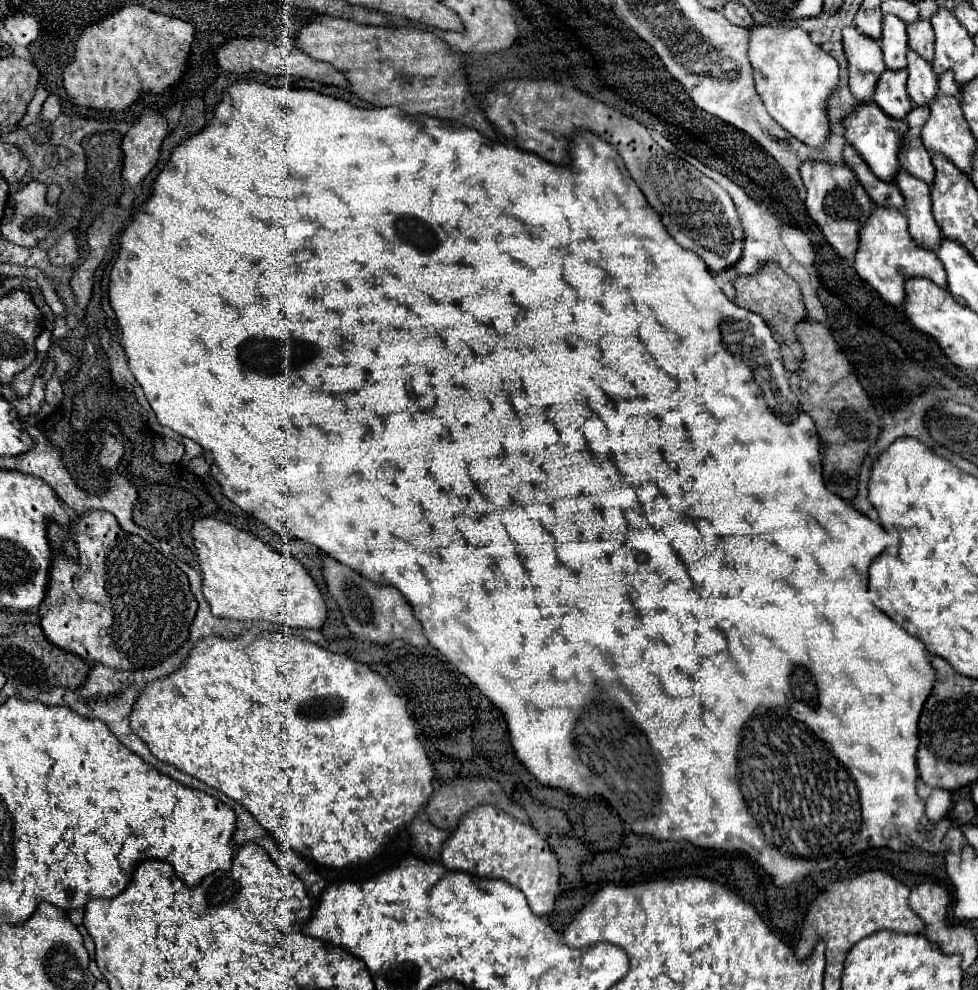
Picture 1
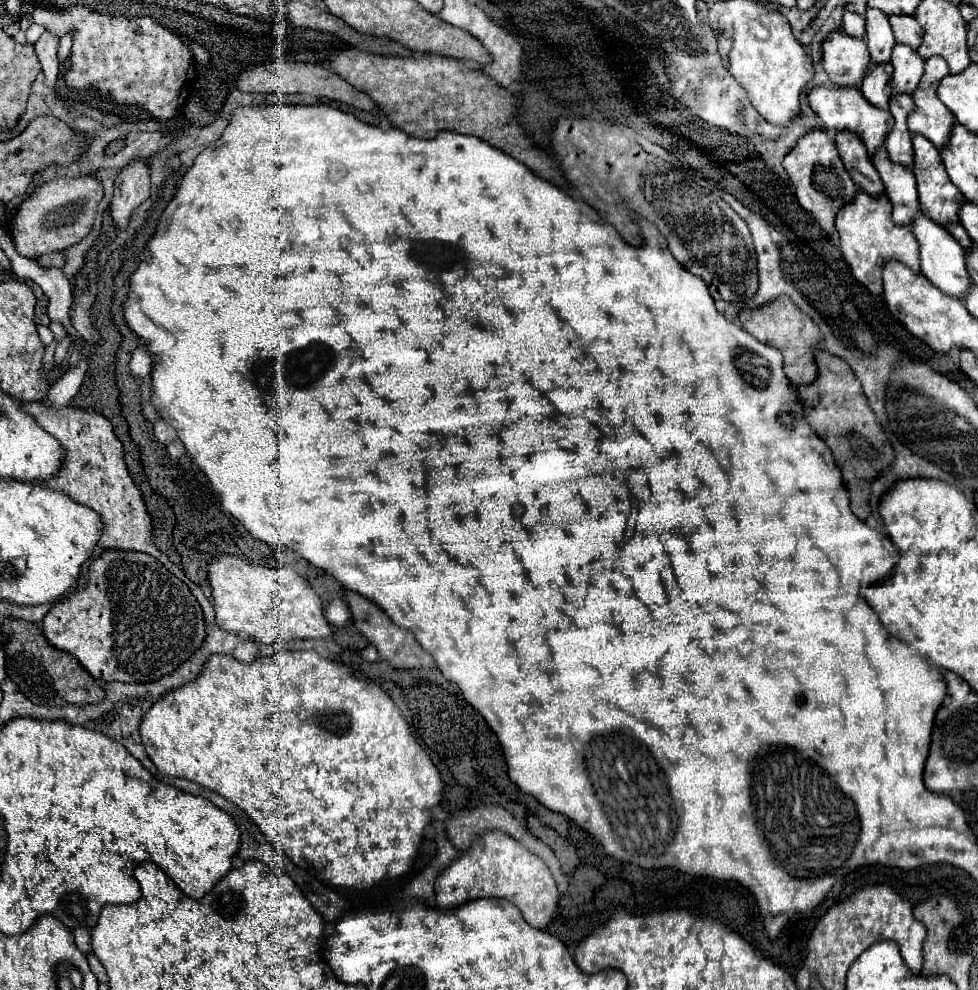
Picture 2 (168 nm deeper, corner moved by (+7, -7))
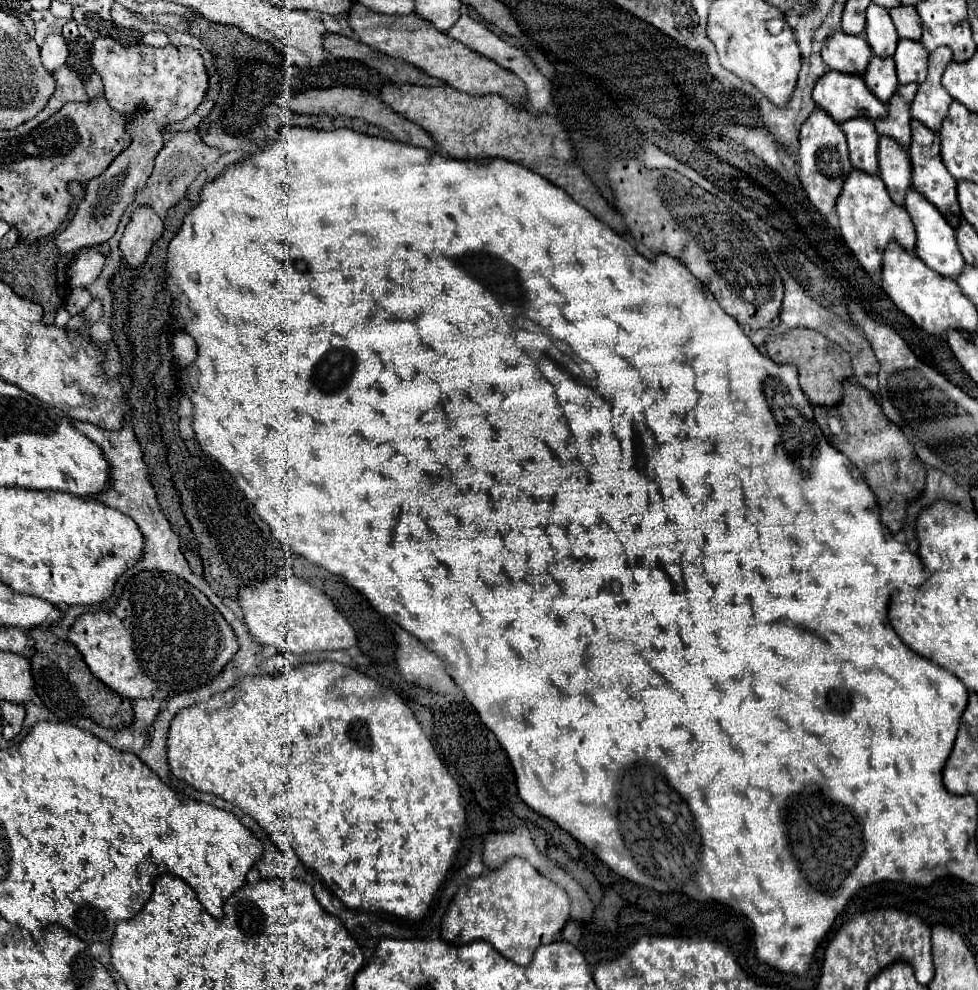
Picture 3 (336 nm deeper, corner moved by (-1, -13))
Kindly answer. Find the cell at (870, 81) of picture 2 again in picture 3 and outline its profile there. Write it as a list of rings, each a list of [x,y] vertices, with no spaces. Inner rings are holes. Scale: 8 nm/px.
[[[873,55],[871,63],[867,65],[867,71],[863,73],[863,81],[865,81],[867,89],[879,101],[887,103],[899,85],[897,75],[895,75],[895,61],[893,59],[879,59],[877,55]]]

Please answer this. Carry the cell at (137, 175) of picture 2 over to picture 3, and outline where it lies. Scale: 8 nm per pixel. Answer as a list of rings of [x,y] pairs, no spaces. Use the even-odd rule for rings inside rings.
[[[151,207],[137,209],[121,237],[121,251],[129,267],[137,269],[145,263],[153,243],[163,235],[163,221]]]

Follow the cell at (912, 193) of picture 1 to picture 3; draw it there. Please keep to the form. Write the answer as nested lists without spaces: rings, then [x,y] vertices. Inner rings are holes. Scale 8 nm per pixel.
[[[887,137],[879,139],[879,177],[885,181],[891,199],[903,205],[905,193],[911,187],[911,161],[907,149]]]

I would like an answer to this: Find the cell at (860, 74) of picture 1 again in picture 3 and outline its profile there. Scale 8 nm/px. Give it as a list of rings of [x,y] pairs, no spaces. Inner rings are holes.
[[[837,31],[825,39],[821,57],[829,69],[835,69],[841,73],[863,75],[873,53],[861,35],[847,35],[847,33]]]

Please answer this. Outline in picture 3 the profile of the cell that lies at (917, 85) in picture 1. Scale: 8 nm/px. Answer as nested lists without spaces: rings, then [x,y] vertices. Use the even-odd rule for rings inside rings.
[[[899,39],[895,51],[897,77],[901,85],[907,83],[923,83],[927,77],[927,49],[921,43],[911,43],[911,39]]]

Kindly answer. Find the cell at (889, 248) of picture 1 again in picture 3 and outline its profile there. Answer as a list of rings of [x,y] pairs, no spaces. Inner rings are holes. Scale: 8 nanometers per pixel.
[[[851,169],[837,199],[837,215],[847,247],[855,253],[855,257],[871,277],[881,273],[881,257],[889,241],[895,239],[907,251],[915,249],[915,227],[911,223],[911,217],[907,215],[905,207],[893,203],[885,189],[885,183],[877,175],[867,175],[865,171]]]

